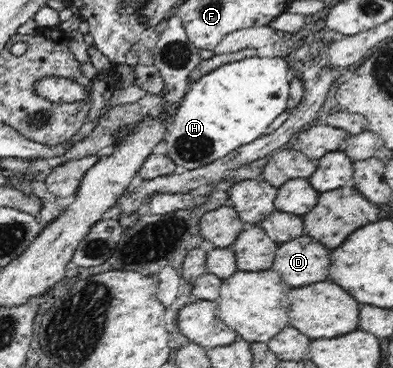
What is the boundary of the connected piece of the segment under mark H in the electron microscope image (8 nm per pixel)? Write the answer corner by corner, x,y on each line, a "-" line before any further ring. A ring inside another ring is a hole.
253,56
217,67
201,77
176,109
169,135
165,138
169,159
187,170
197,169
261,137
279,113
287,108
290,97
287,69
289,61
286,58

